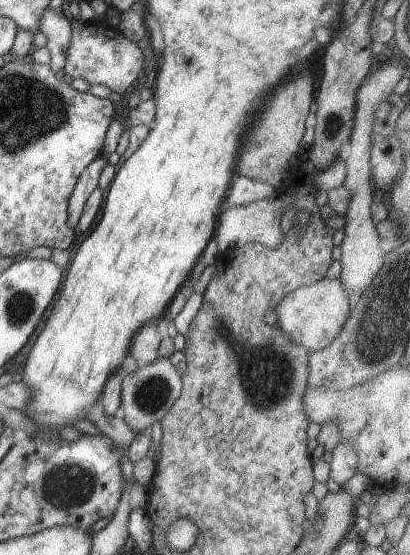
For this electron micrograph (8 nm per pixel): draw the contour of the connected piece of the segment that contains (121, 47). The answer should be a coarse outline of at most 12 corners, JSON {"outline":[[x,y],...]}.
{"outline":[[72,20],[64,73],[124,96],[144,53],[120,31]]}

